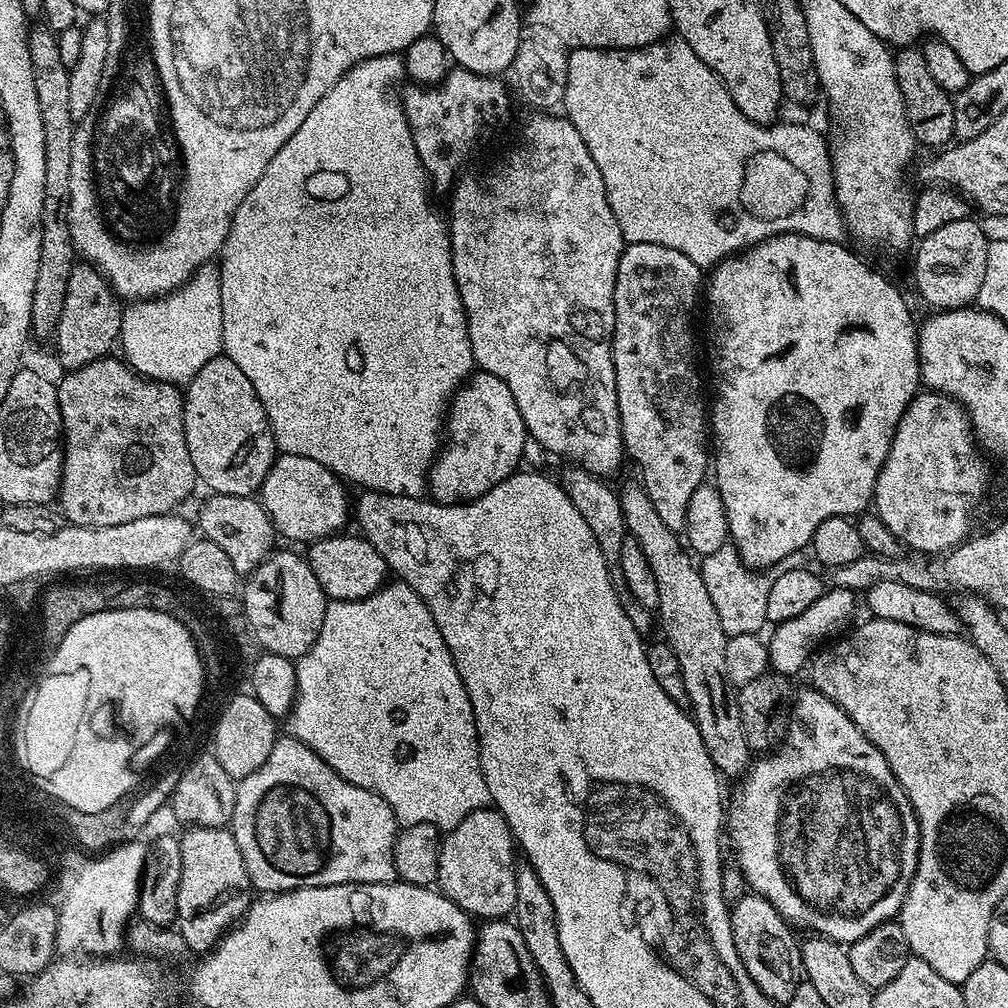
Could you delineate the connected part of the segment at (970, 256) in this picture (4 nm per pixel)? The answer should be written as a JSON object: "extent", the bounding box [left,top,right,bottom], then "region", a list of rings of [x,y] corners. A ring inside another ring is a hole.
{"extent":[912,218,989,310],"region":[[[972,218],[950,222],[950,226],[942,226],[934,234],[923,237],[915,245],[916,261],[912,264],[912,276],[921,298],[936,310],[969,307],[982,290],[989,251],[989,240]]]}

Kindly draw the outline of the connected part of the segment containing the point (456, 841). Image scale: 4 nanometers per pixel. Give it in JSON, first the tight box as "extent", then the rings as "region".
{"extent":[436,806,518,921],"region":[[[494,806],[474,810],[474,814],[466,814],[462,822],[458,822],[453,828],[443,833],[440,842],[440,854],[438,856],[438,878],[436,884],[439,891],[449,896],[462,911],[481,921],[498,920],[508,918],[516,911],[516,899],[518,898],[518,882],[516,870],[518,856],[514,851],[512,831],[506,822],[506,818]]]}

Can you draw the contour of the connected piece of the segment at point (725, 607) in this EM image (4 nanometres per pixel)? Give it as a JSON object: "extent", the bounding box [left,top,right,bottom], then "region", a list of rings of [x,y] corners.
{"extent":[698,543,813,636],"region":[[[727,543],[714,553],[701,557],[698,567],[706,590],[713,599],[714,608],[718,611],[723,632],[727,636],[737,636],[738,634],[758,634],[761,631],[760,628],[767,625],[767,595],[770,594],[774,578],[786,574],[787,571],[811,568],[813,562],[811,553],[807,549],[800,549],[786,554],[786,558],[772,564],[767,570],[752,569],[737,554],[736,548],[731,543]]]}

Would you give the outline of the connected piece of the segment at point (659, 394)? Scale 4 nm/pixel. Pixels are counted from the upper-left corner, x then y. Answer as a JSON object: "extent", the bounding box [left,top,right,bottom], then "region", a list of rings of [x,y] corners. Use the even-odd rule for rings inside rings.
{"extent":[612,242,710,522],"region":[[[654,242],[625,243],[624,252],[618,262],[616,275],[616,289],[614,290],[614,334],[612,335],[612,361],[616,375],[616,397],[618,398],[618,414],[620,415],[620,429],[624,439],[624,450],[629,457],[636,459],[640,472],[644,475],[642,487],[648,491],[650,502],[654,502],[654,510],[669,522],[683,522],[686,510],[690,506],[690,494],[698,490],[700,484],[705,483],[710,472],[710,420],[706,415],[706,396],[700,393],[700,372],[696,369],[696,332],[692,329],[692,311],[696,308],[696,295],[702,292],[702,269],[686,254],[678,250],[670,250],[670,246],[654,246]]]}

